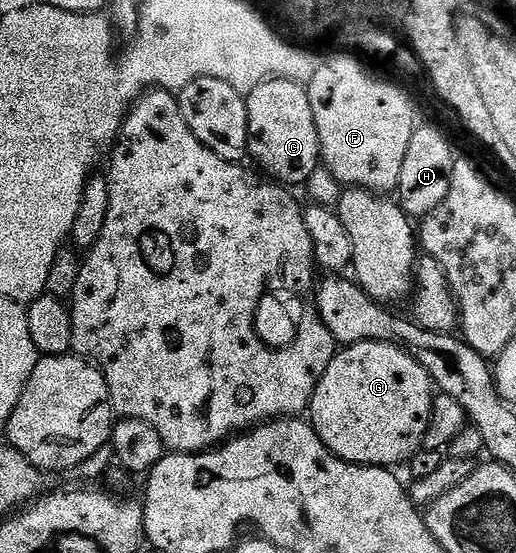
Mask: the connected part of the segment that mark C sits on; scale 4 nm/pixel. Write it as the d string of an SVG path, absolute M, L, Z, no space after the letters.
M274 79L247 90L246 100L248 157L256 160L271 180L285 187L307 186L310 174L322 163L318 127L314 127L307 88L298 81Z

